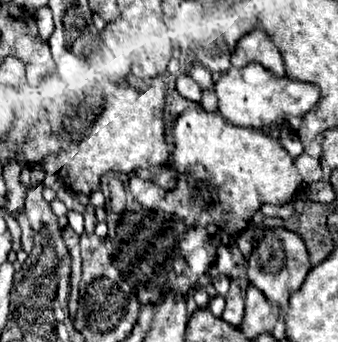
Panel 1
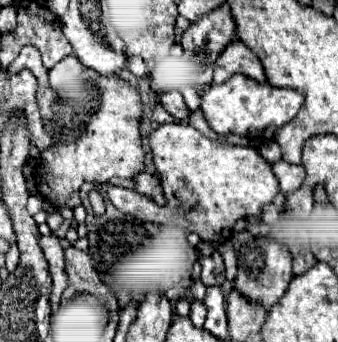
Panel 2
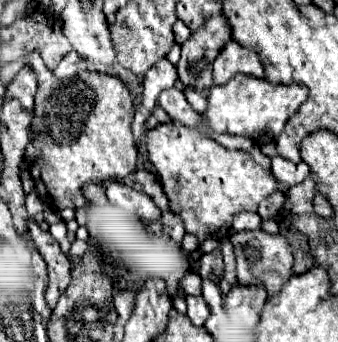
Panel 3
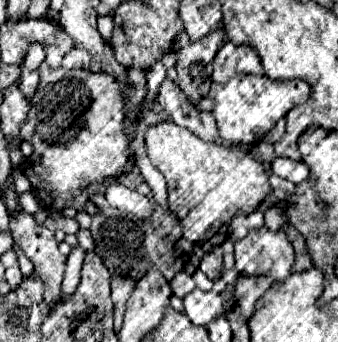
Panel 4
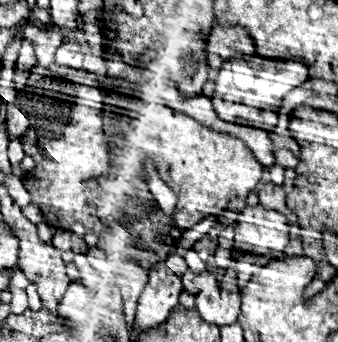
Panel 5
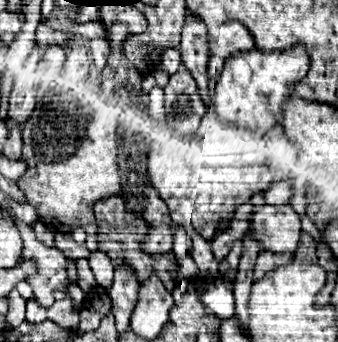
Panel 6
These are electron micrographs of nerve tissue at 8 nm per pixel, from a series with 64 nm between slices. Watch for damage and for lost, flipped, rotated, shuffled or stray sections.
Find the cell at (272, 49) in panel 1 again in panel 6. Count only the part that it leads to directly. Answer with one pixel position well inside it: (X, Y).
(226, 39)

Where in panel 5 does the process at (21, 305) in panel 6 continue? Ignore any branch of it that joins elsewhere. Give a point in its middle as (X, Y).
(19, 300)

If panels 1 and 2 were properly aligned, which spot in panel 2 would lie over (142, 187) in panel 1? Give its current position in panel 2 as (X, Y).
(124, 198)

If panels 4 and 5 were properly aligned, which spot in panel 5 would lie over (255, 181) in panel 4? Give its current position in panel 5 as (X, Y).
(250, 165)

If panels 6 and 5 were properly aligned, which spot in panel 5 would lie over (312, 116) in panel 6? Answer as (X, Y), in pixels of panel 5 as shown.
(313, 119)

